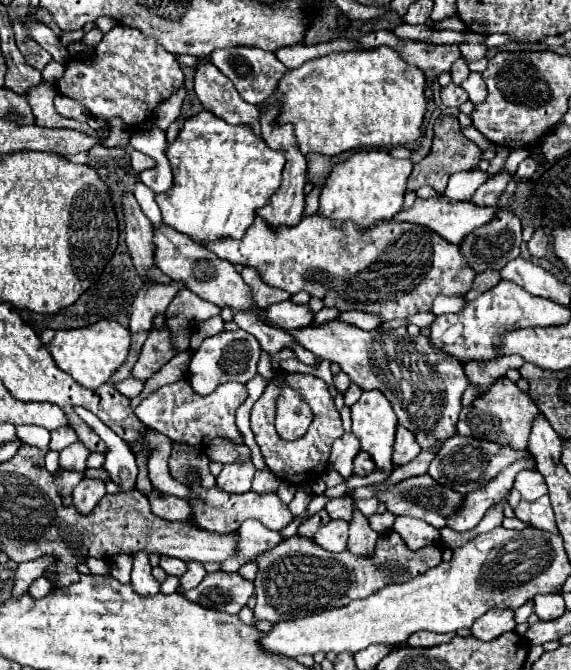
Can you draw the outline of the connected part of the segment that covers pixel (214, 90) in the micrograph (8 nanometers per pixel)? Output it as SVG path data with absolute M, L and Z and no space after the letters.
M210 61L198 65L194 89L204 109L212 109L216 117L224 117L224 121L230 125L252 125L252 131L260 137L258 107L242 101L232 81L222 75Z

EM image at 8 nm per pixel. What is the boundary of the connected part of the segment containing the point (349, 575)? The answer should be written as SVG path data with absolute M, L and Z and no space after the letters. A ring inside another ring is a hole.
M384 531L378 535L376 551L370 557L356 557L350 551L328 553L312 539L292 537L284 539L274 549L262 553L258 563L256 585L256 621L268 619L272 623L292 617L304 617L308 613L320 613L324 609L336 609L348 605L354 599L364 599L384 585L410 581L442 561L442 549L436 545L410 551L396 531Z

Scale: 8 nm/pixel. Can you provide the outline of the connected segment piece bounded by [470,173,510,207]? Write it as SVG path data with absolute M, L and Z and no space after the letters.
M508 173L494 175L492 179L488 179L484 185L480 185L476 189L476 193L472 195L470 201L474 205L480 205L480 207L494 207L496 201L498 201L498 197L500 197L500 193L502 193L502 189L508 185L508 181L510 181Z

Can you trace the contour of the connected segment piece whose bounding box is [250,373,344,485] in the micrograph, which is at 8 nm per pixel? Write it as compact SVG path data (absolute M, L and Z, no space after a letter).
M290 373L290 375L284 377L284 381L288 381L288 385L304 397L304 401L310 405L310 409L314 413L314 421L310 423L306 435L296 439L296 441L284 441L284 439L278 437L278 433L274 429L274 413L276 413L276 399L278 399L280 387L276 387L276 381L268 383L264 395L254 403L252 413L250 413L250 427L252 427L254 439L256 439L262 455L264 455L264 461L266 461L268 469L278 479L282 479L286 483L292 483L292 485L312 485L328 469L330 447L344 433L342 421L340 421L340 415L334 407L334 401L330 399L328 385L322 379L318 379L314 375Z

